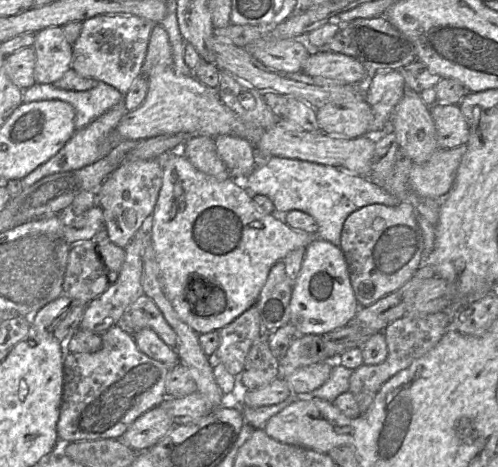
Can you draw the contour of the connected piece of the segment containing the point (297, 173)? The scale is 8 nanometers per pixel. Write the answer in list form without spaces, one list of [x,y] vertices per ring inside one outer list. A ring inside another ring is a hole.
[[[271,157],[244,180],[234,182],[252,195],[267,196],[273,202],[276,213],[280,215],[291,210],[309,214],[318,225],[316,237],[338,247],[344,221],[352,212],[371,204],[392,207],[401,202],[365,177],[347,175],[333,166],[282,157]]]

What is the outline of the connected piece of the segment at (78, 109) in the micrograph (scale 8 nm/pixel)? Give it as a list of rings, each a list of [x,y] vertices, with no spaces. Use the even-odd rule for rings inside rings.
[[[98,81],[97,85],[94,88],[87,91],[68,91],[56,88],[53,84],[36,83],[31,87],[23,90],[23,103],[31,103],[43,100],[59,100],[70,104],[75,110],[74,125],[76,131],[73,136],[66,142],[66,144],[53,157],[37,167],[34,171],[32,171],[29,175],[21,180],[22,188],[26,189],[34,185],[41,179],[54,174],[82,169],[85,166],[91,165],[104,158],[119,142],[113,142],[111,140],[111,137],[113,136],[118,123],[127,113],[124,107],[123,97],[124,95],[122,95],[116,88],[101,81]]]

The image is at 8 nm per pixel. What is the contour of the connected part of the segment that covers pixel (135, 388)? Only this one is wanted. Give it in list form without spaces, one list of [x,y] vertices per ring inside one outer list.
[[[113,326],[102,335],[102,347],[93,353],[70,353],[63,361],[64,386],[57,434],[61,443],[119,439],[143,413],[159,406],[167,397],[166,376],[170,367],[140,351],[133,335]]]

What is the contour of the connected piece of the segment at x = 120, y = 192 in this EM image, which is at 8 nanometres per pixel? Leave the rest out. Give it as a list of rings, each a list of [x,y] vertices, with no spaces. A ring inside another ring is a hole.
[[[156,159],[125,161],[96,190],[96,204],[102,209],[111,243],[126,248],[145,219],[152,217],[162,187],[163,172]]]

